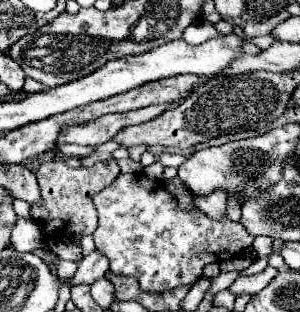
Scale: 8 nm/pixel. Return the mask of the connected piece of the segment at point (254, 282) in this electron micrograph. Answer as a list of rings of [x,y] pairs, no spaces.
[[[266,268],[264,272],[256,274],[256,276],[240,276],[232,286],[230,292],[232,294],[256,294],[262,288],[266,288],[270,284],[270,280],[274,280],[278,276],[276,268]]]

